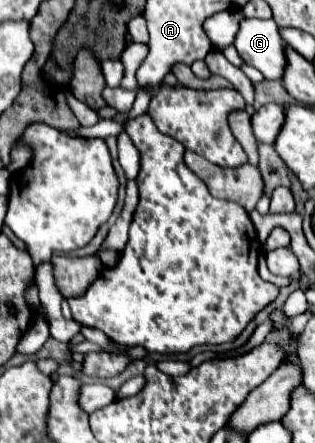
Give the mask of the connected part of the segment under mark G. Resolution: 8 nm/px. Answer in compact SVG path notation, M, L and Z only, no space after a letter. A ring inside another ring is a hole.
M242 20L234 46L240 58L260 70L266 80L282 80L286 68L286 44L274 20Z

